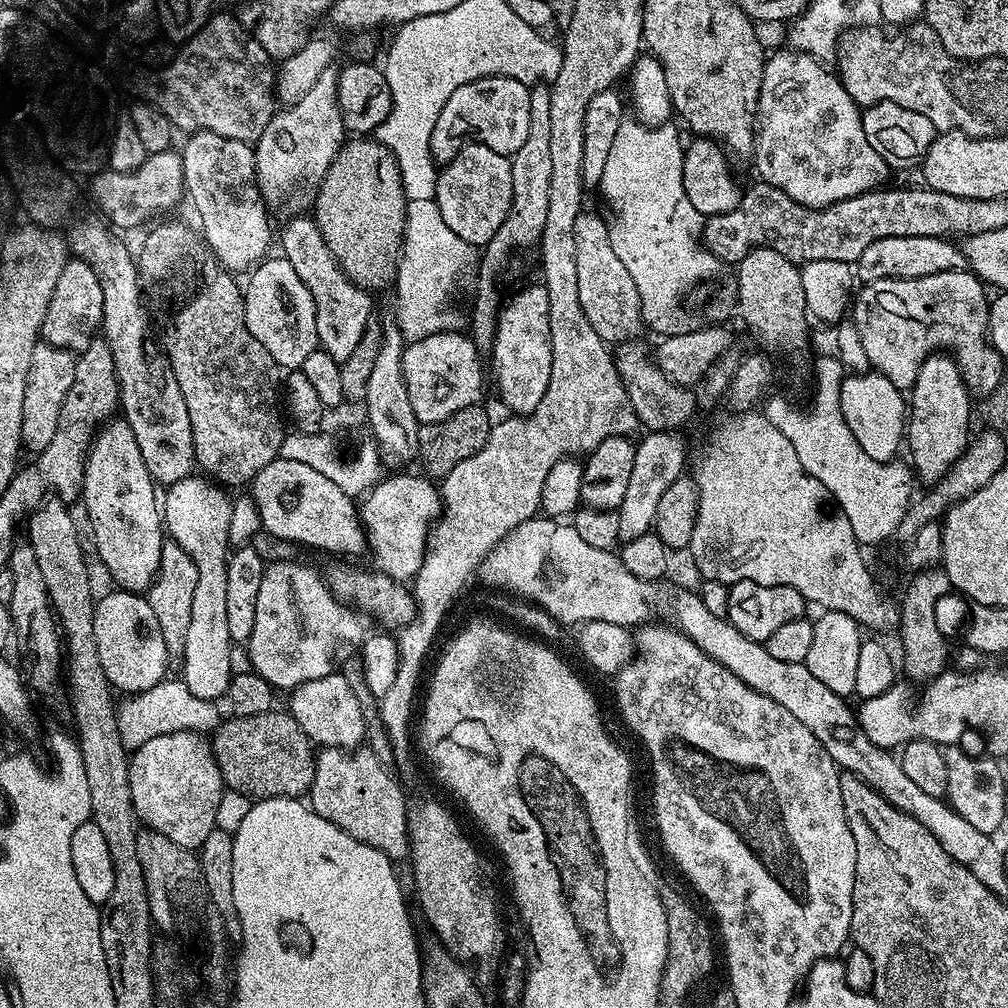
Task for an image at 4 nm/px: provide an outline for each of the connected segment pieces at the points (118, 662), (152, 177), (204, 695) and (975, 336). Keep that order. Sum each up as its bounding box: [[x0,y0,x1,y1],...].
[[94,591,170,694],[91,150,185,230],[162,474,234,701],[854,269,1004,395]]

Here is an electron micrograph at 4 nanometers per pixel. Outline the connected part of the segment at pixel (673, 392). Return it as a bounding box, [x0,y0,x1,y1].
[614,342,696,432]

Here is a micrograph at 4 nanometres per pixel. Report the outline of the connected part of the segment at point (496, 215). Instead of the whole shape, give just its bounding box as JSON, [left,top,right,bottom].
[435,142,514,246]

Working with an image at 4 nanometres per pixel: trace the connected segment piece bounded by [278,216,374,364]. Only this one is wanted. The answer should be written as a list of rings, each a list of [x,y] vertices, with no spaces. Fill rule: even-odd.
[[[304,216],[294,217],[281,232],[279,229],[278,248],[279,244],[281,250],[284,251],[281,252],[283,259],[288,260],[290,266],[294,266],[294,274],[298,274],[298,278],[302,278],[302,282],[306,282],[306,290],[310,290],[310,298],[314,298],[314,318],[318,322],[319,347],[326,354],[330,354],[330,358],[334,358],[334,362],[339,364],[346,362],[346,358],[350,358],[350,354],[358,347],[358,342],[366,330],[368,321],[374,316],[372,300],[368,297],[371,296],[369,289],[360,288],[343,272],[340,264],[334,258],[330,246],[326,246],[315,219],[308,217],[307,220]]]

